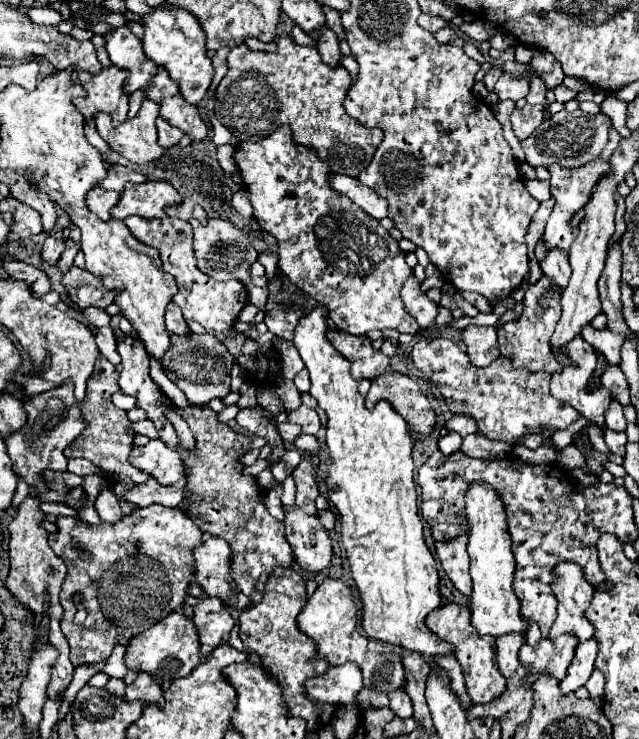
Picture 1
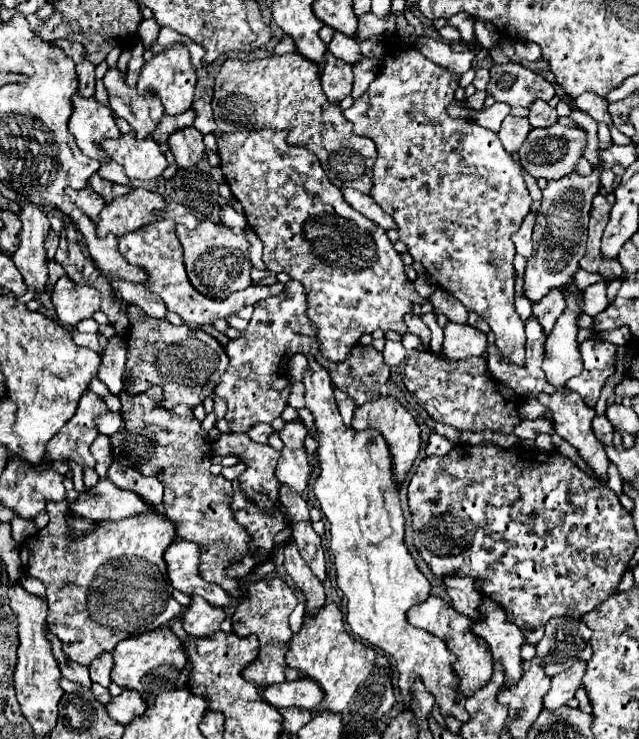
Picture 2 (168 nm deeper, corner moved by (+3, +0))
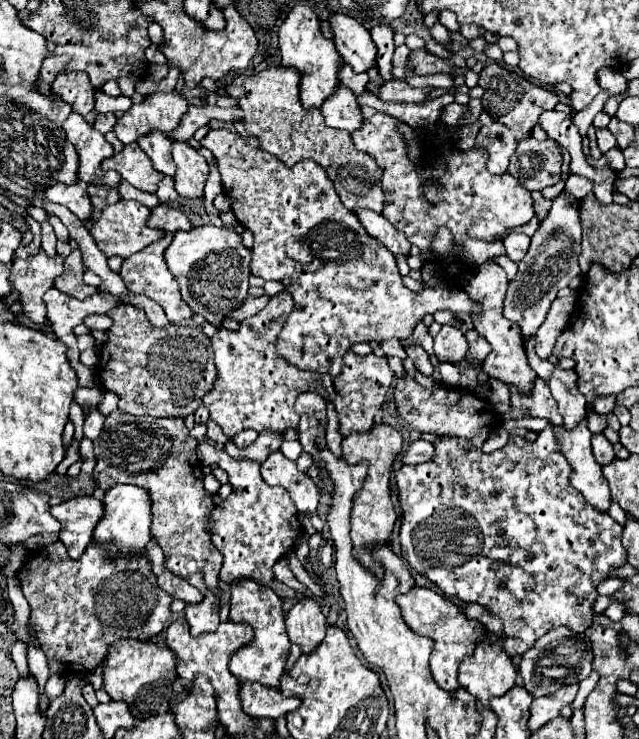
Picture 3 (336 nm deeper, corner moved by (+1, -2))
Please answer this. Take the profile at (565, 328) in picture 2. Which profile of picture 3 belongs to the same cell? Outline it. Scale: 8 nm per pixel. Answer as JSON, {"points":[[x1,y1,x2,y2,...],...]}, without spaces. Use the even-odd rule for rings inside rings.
{"points":[[554,369,550,379,550,393,558,403,558,411,564,419,564,429,576,427,586,417,586,397,576,387,576,375,572,369]]}

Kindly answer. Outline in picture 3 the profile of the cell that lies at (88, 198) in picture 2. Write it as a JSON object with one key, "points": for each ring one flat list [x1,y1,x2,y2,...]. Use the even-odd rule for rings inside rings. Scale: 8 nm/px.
{"points":[[56,183,52,187,48,187,44,191,44,199,64,205,68,207,78,219,86,221,92,215,92,207,90,207,90,197,84,191,82,185,72,183,72,185,64,185,64,183]]}

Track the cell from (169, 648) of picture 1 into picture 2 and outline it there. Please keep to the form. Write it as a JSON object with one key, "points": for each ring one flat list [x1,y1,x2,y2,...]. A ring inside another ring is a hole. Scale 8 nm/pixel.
{"points":[[168,625,154,629,152,633,144,633,120,641,112,651,112,657,114,657,112,681,118,683,122,689,136,689,148,701,148,705,152,705,152,701,160,693,174,689,182,671,188,665,184,643]]}

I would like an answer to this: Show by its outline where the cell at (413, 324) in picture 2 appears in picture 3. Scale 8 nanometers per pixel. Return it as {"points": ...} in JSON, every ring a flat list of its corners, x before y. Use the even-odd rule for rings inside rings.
{"points":[[406,347,406,353,408,353,408,357,412,359,412,363,414,363,414,367,422,373,422,375,432,375,432,371,434,371,434,367,432,367,432,363,430,363,430,357,426,355,426,351,422,349,422,347]]}

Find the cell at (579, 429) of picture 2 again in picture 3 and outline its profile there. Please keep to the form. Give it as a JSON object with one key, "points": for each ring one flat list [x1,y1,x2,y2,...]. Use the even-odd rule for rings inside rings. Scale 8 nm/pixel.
{"points":[[584,419,572,431,562,429,562,433,558,435,558,449,572,467,570,485,584,495,590,507,606,513,612,503,610,489,608,489,606,477,602,475,602,467,594,461,590,437,592,433,588,431,586,419]]}

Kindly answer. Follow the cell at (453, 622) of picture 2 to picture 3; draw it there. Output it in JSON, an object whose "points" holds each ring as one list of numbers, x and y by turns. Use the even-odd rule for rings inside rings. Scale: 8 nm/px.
{"points":[[418,585,412,587,406,595,398,595,396,603,402,609,404,621,418,635,426,635,434,639,434,651,430,655,430,673,434,675,434,681,446,691,456,691,460,687,456,681,458,665,462,663,464,655,470,655,476,649,476,641,480,639,482,625,474,619,466,619,458,605,454,605,444,595,426,587,418,587]]}

